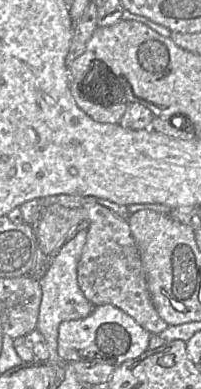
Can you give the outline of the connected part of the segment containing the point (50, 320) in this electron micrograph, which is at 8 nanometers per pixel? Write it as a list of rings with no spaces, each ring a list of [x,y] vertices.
[[[84,229],[67,241],[52,257],[49,269],[39,280],[41,303],[36,330],[42,334],[49,351],[53,355],[55,355],[58,347],[58,328],[60,323],[86,318],[95,307],[85,298],[77,281],[77,266],[83,252],[86,237],[87,230]]]

